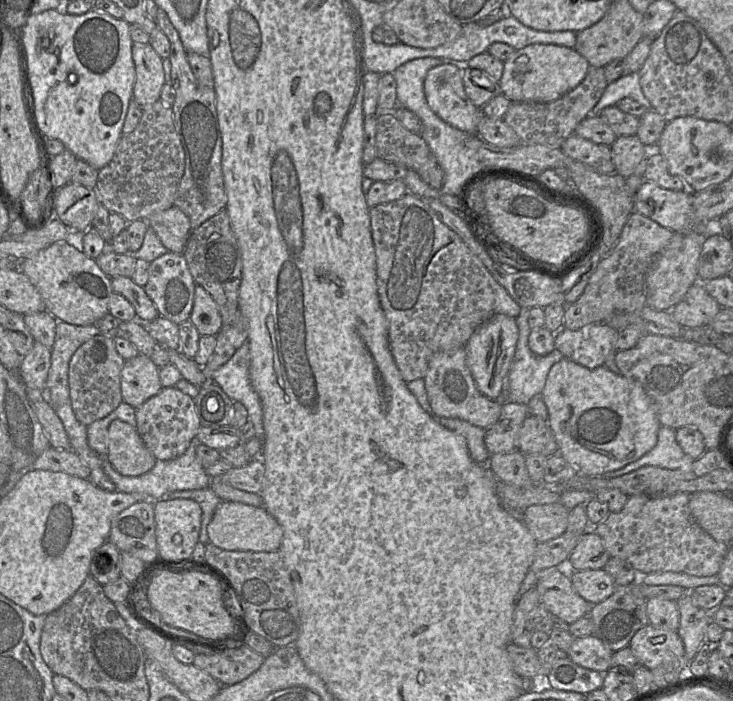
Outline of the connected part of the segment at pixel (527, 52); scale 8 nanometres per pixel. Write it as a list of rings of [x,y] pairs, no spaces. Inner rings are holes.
[[[531,44],[518,49],[504,62],[499,84],[502,94],[511,102],[553,102],[585,78],[590,64],[574,48],[554,44]]]

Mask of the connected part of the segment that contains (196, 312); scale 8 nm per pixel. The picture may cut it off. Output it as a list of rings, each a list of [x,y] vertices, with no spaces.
[[[196,284],[194,302],[189,320],[197,328],[200,336],[216,336],[222,328],[222,318],[211,295]]]

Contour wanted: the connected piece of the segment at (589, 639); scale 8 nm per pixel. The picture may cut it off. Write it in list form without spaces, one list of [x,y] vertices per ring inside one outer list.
[[[590,635],[575,638],[565,655],[586,669],[606,673],[611,668],[613,653],[600,639]]]

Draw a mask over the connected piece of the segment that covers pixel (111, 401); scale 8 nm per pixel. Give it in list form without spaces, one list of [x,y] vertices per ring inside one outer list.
[[[102,334],[90,338],[72,355],[68,372],[70,400],[75,417],[86,427],[94,421],[109,415],[123,401],[121,394],[121,370],[125,361],[117,352],[113,338]]]

